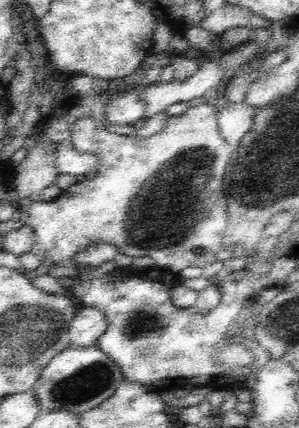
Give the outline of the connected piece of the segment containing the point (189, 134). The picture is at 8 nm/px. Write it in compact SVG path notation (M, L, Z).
M207 102L197 106L187 108L183 114L179 116L171 116L167 120L163 130L146 138L137 138L133 135L126 136L121 129L111 128L103 119L93 120L93 118L85 118L79 120L71 132L71 140L73 147L79 152L92 153L97 156L98 168L95 173L89 175L83 182L75 182L73 186L61 191L61 194L55 200L49 202L39 202L33 199L32 204L25 210L29 215L26 225L33 228L35 232L35 241L33 243L33 252L39 258L48 258L52 263L66 260L68 263L72 260L81 248L85 248L91 242L112 242L117 247L119 253L127 254L127 256L151 256L155 260L157 266L167 266L171 272L178 273L187 266L199 266L205 268L216 261L216 254L224 248L224 234L228 227L227 220L227 201L225 200L225 191L221 180L228 169L229 160L232 159L233 147L229 144L219 131L217 123L218 111L215 108L215 102Z

